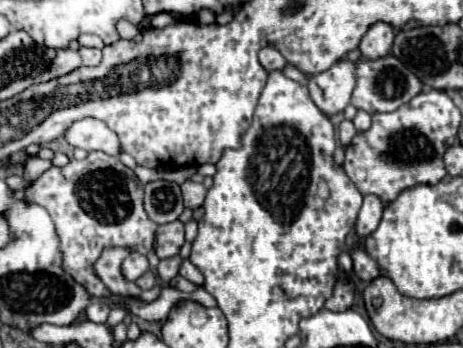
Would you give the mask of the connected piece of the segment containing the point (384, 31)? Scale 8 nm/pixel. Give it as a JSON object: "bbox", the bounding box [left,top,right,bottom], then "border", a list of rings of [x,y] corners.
{"bbox":[359,23,393,59],"border":[[[375,23],[369,27],[369,31],[363,35],[359,49],[363,53],[365,59],[373,59],[373,57],[383,57],[385,53],[389,53],[391,43],[393,43],[393,27],[389,23]]]}

